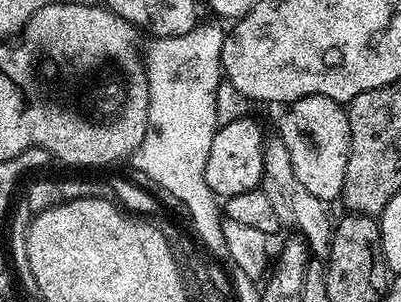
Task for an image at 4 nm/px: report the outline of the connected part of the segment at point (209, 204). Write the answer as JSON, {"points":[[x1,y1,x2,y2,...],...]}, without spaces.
{"points":[[192,30,182,36,157,38,146,50,146,69,148,71,148,124,150,129,144,137,143,147,131,155,133,167,142,169,150,176,154,187,166,189,181,201,183,209,192,217,195,237,201,247,216,248,222,260,227,259,228,249,224,239,222,206,216,193,206,182,206,160,210,157,210,142,218,129,215,110,215,96,222,81,220,66,212,66,212,42,224,42,226,36,195,34]]}

